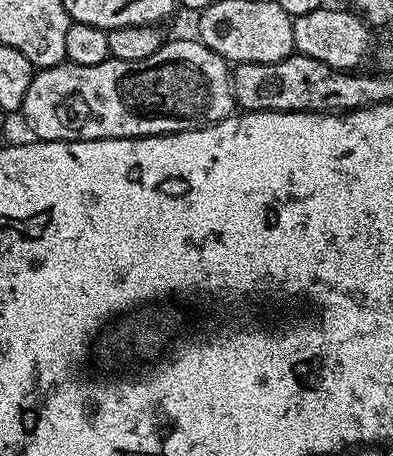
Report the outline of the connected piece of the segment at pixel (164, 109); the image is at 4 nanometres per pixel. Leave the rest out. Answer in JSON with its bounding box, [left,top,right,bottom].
[22,38,234,142]

